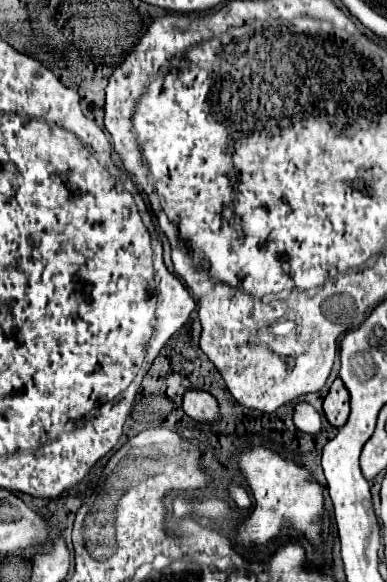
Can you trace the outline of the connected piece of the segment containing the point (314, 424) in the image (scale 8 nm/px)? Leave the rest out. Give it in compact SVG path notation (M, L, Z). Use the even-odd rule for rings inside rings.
M300 403L294 409L294 425L304 433L320 433L322 431L322 415L308 403Z

